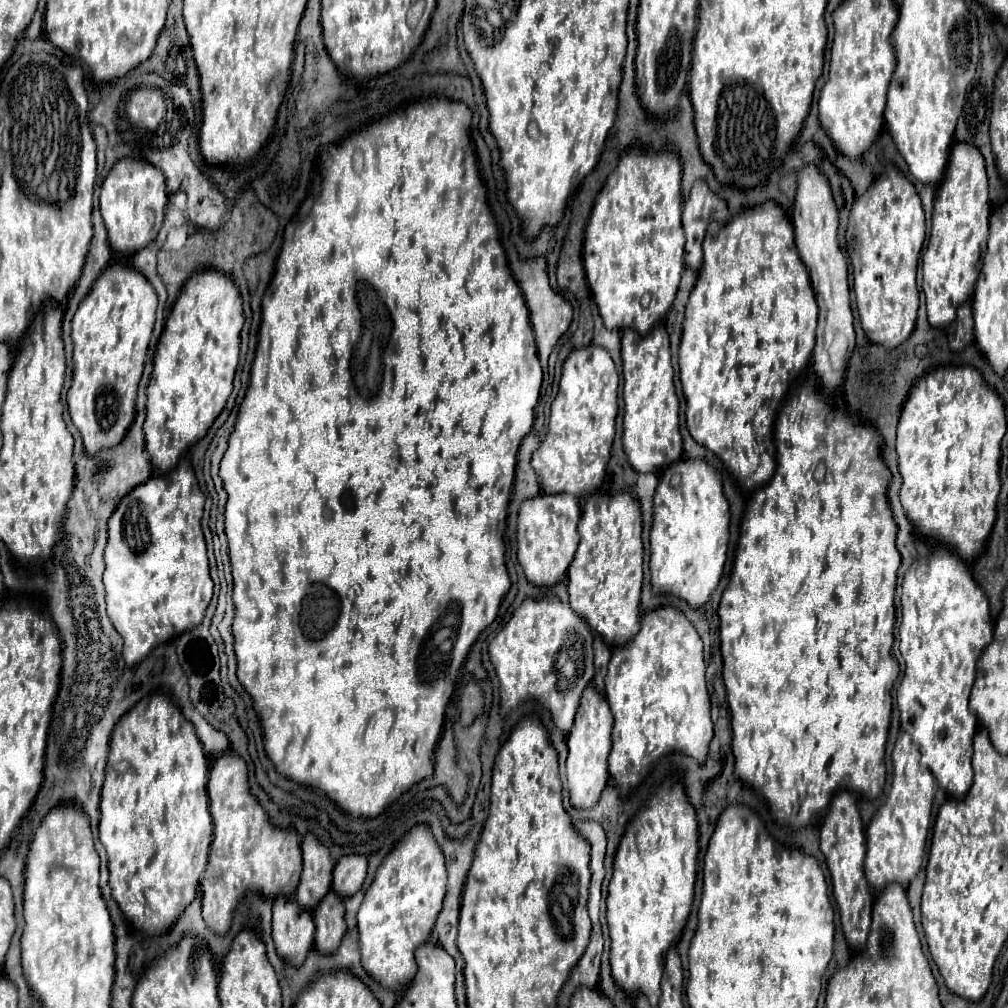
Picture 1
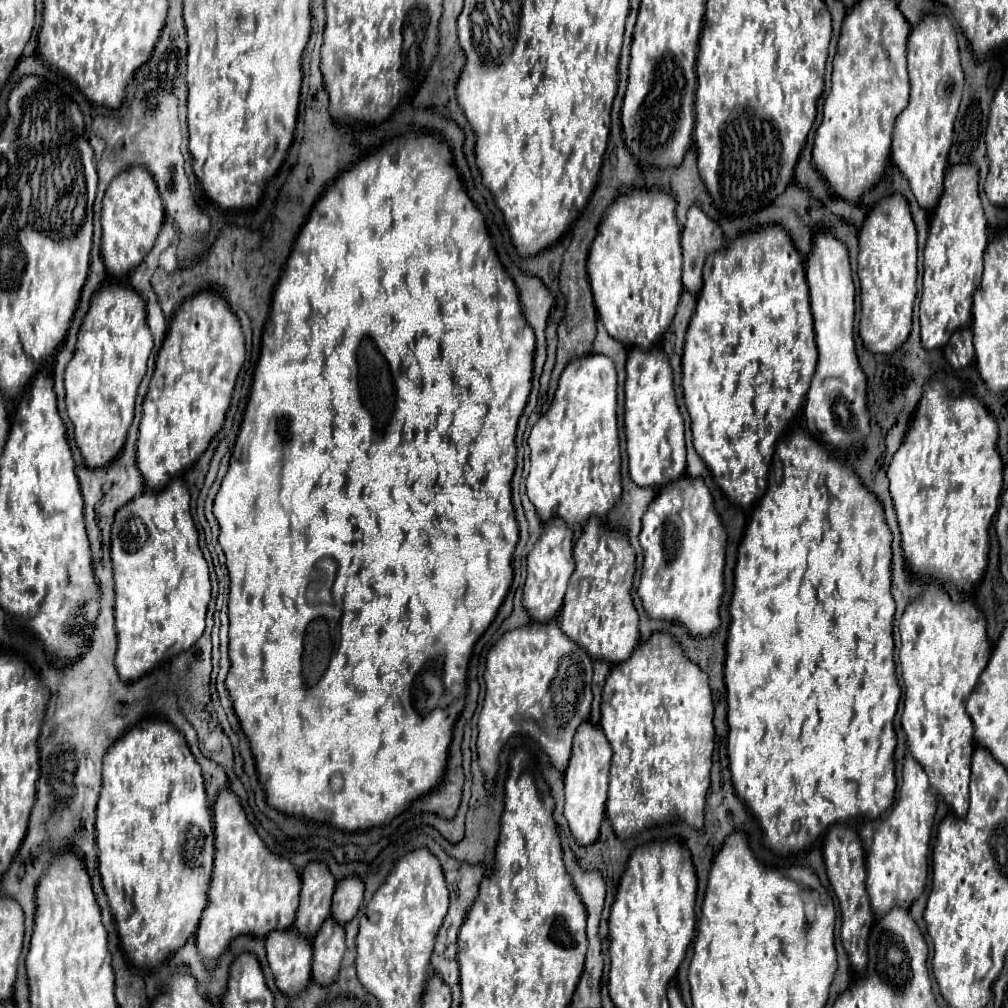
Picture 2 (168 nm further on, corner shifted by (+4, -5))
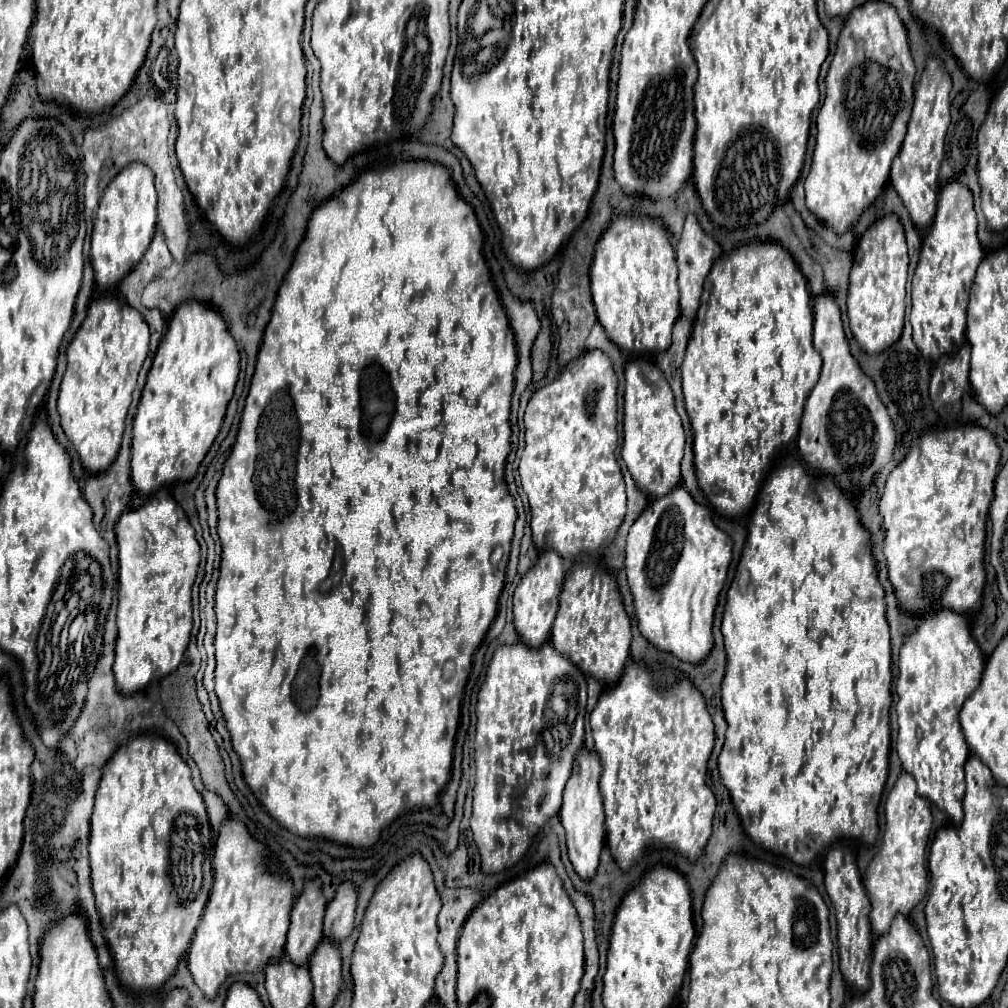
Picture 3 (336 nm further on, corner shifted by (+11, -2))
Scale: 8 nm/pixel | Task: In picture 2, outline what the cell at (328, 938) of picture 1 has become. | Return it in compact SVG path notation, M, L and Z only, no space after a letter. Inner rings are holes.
M330 916L312 940L312 978L314 982L326 986L330 984L340 968L340 960L346 950L344 928Z

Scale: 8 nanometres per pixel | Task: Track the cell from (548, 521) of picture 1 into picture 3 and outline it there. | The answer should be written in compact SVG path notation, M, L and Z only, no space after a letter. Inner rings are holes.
M555 551L541 553L537 563L521 579L513 595L513 623L521 643L527 643L529 647L541 647L547 641L547 635L551 633L551 623L557 615L563 581L565 581L565 565L563 559L555 555Z

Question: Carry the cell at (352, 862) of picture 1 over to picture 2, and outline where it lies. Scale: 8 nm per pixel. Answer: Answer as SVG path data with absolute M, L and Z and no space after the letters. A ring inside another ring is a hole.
M358 876L344 878L342 882L336 884L336 892L332 898L332 916L336 918L338 924L346 924L356 916L362 904L362 896L364 884L360 882Z

